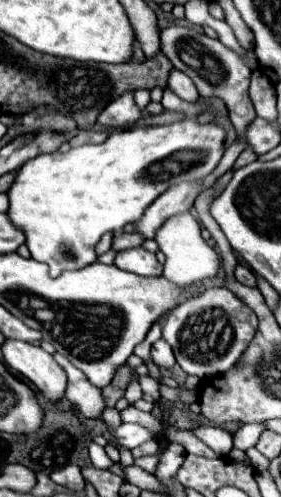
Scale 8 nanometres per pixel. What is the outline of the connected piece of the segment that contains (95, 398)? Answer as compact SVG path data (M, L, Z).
M58 352L54 354L54 358L67 374L65 392L67 400L71 404L75 404L81 410L81 414L87 418L101 416L101 410L105 408L105 402L101 398L101 390L95 388L93 384L89 384L89 380L85 380L85 376L73 364L69 364L68 358Z

